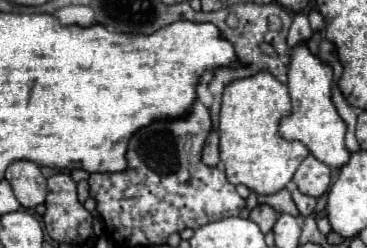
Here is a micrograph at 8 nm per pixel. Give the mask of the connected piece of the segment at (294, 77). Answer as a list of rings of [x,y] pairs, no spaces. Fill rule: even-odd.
[[[306,41],[292,47],[288,65],[288,91],[292,99],[292,111],[290,115],[280,119],[278,131],[284,139],[302,141],[310,149],[310,153],[328,167],[342,167],[344,161],[348,161],[350,157],[348,149],[344,147],[346,125],[336,113],[336,107],[332,105],[330,85],[332,85],[332,67],[312,53]]]

